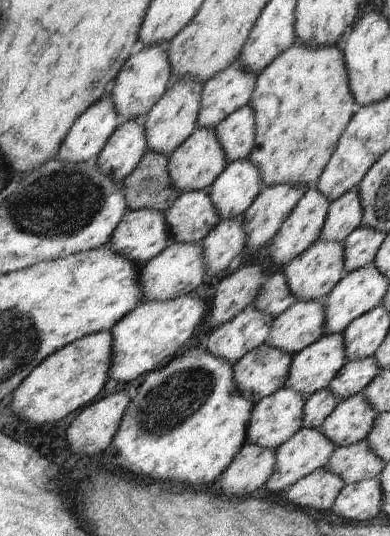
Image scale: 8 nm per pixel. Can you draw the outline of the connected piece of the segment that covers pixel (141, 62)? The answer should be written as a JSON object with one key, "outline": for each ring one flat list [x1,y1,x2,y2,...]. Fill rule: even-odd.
{"outline":[[167,45,144,47,136,55,127,58,122,70,116,75,109,95,121,122,143,119,169,89,172,78,166,48]]}

